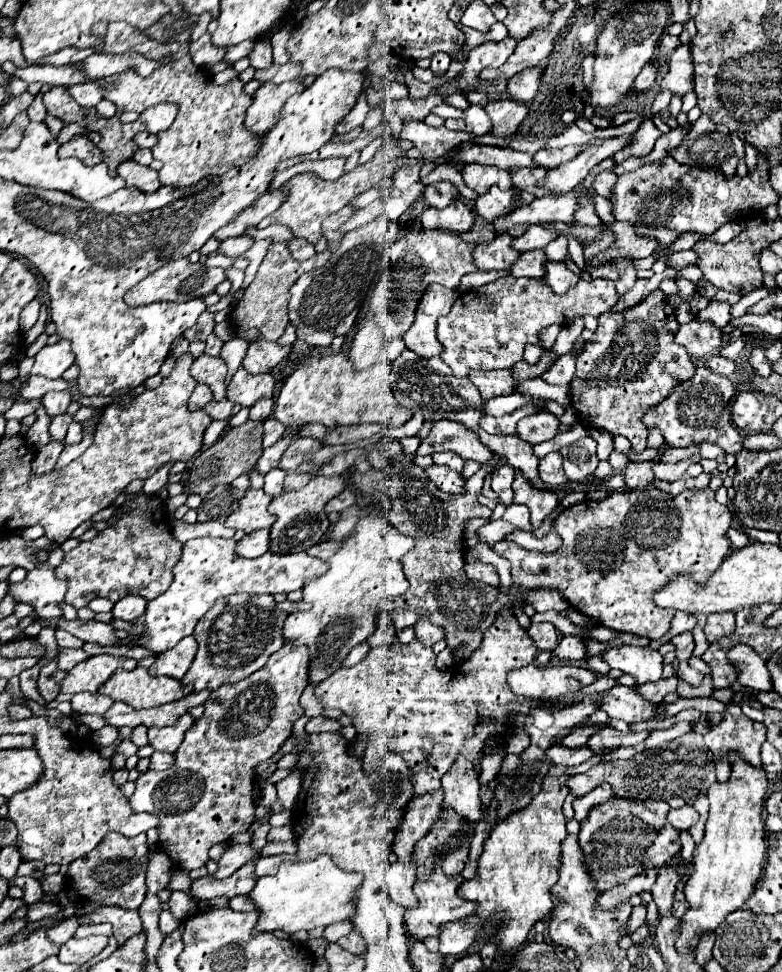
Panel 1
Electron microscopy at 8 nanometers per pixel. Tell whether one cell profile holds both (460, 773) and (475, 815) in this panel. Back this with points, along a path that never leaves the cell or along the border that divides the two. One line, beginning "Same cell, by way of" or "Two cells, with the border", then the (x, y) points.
Same cell, by way of (467, 794)

